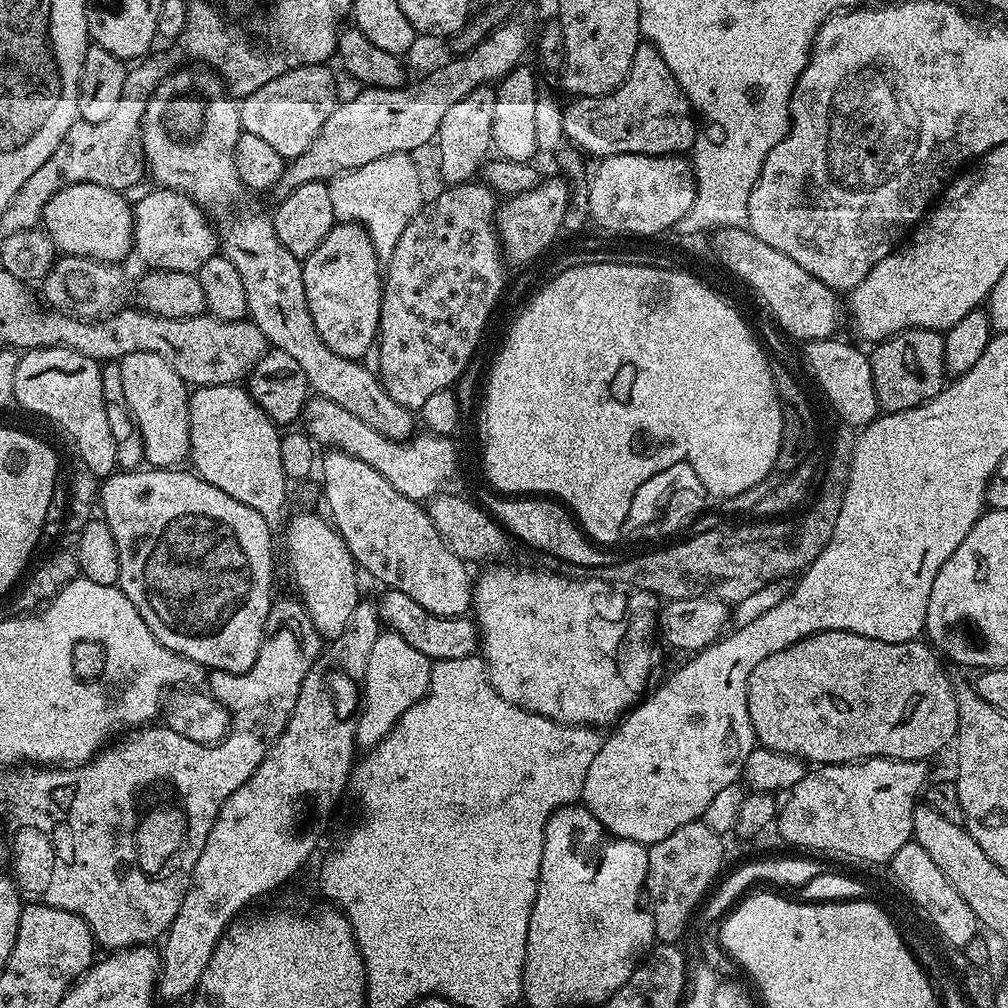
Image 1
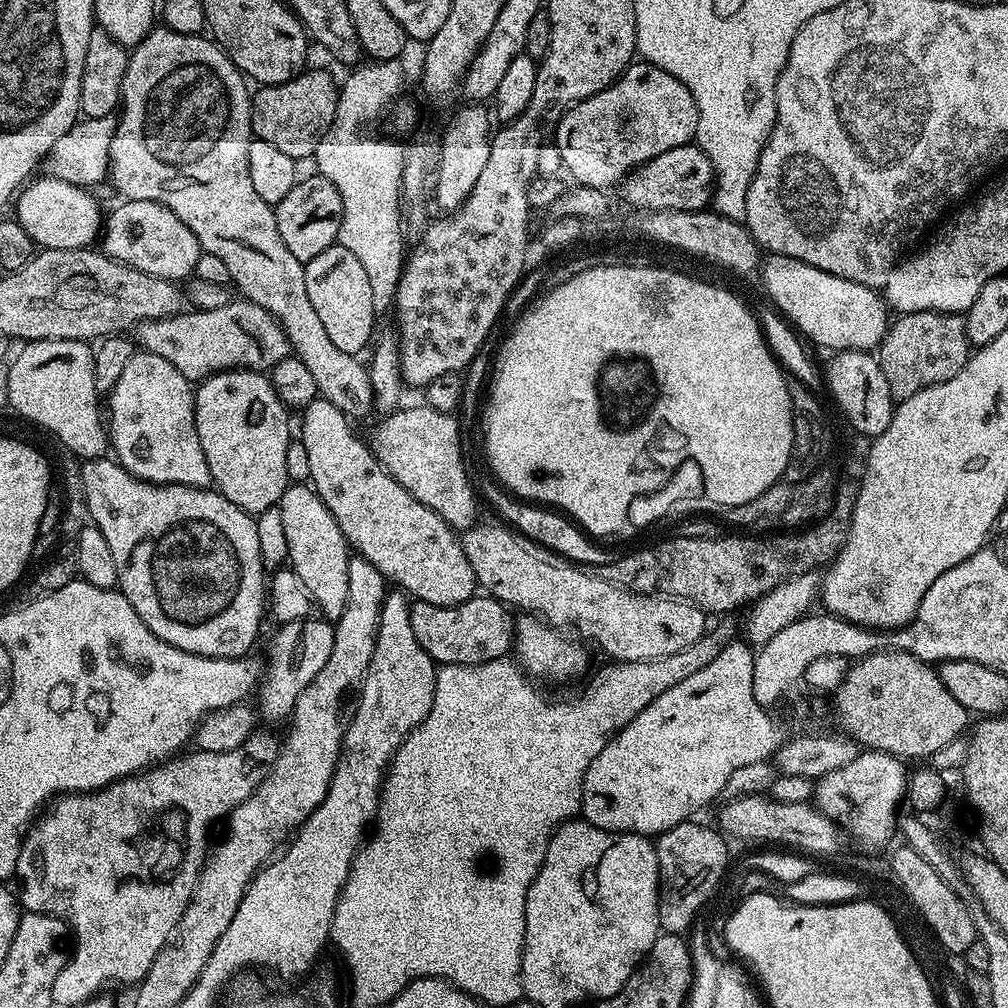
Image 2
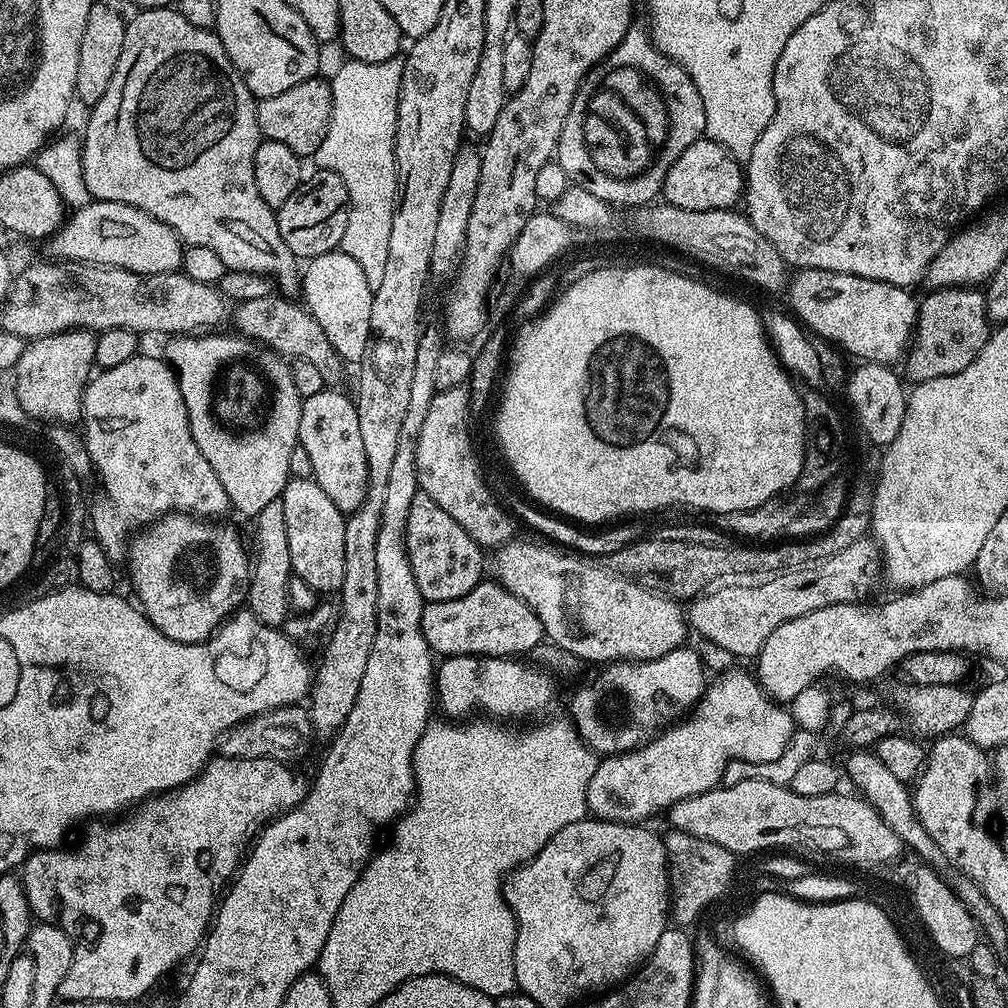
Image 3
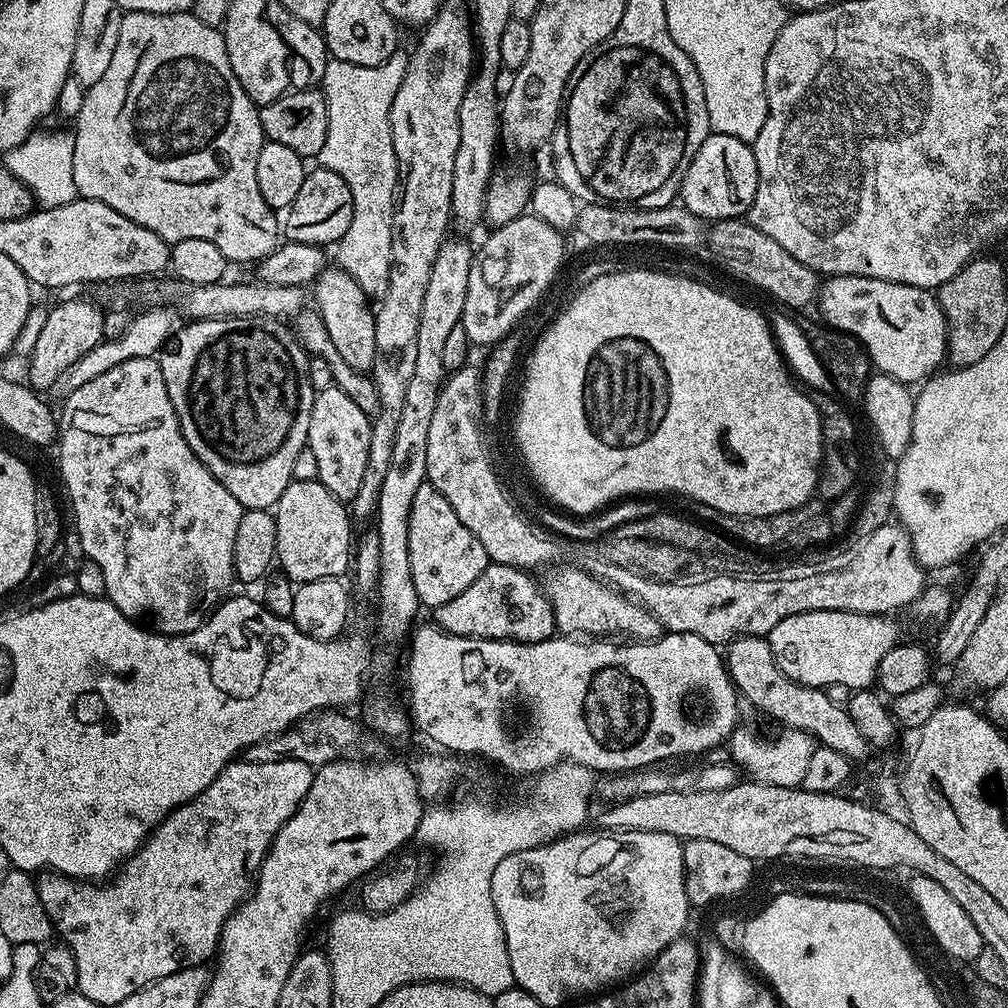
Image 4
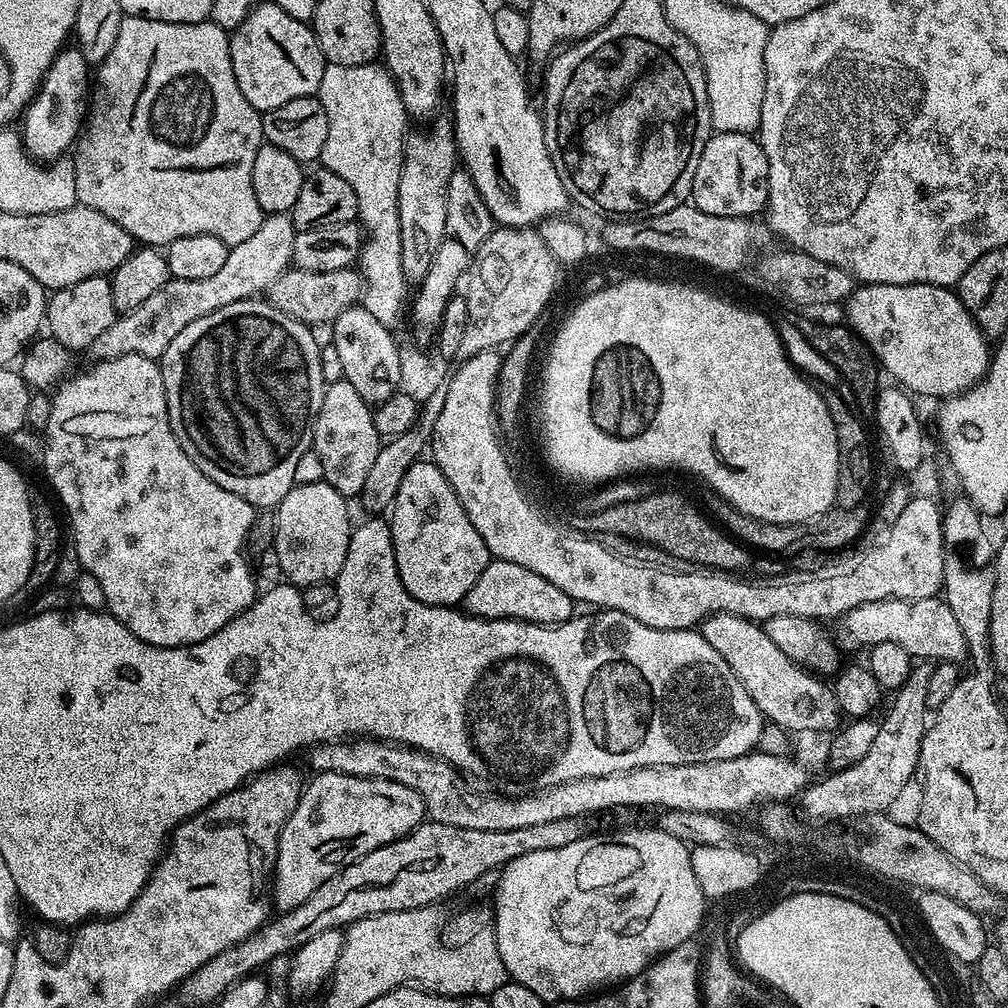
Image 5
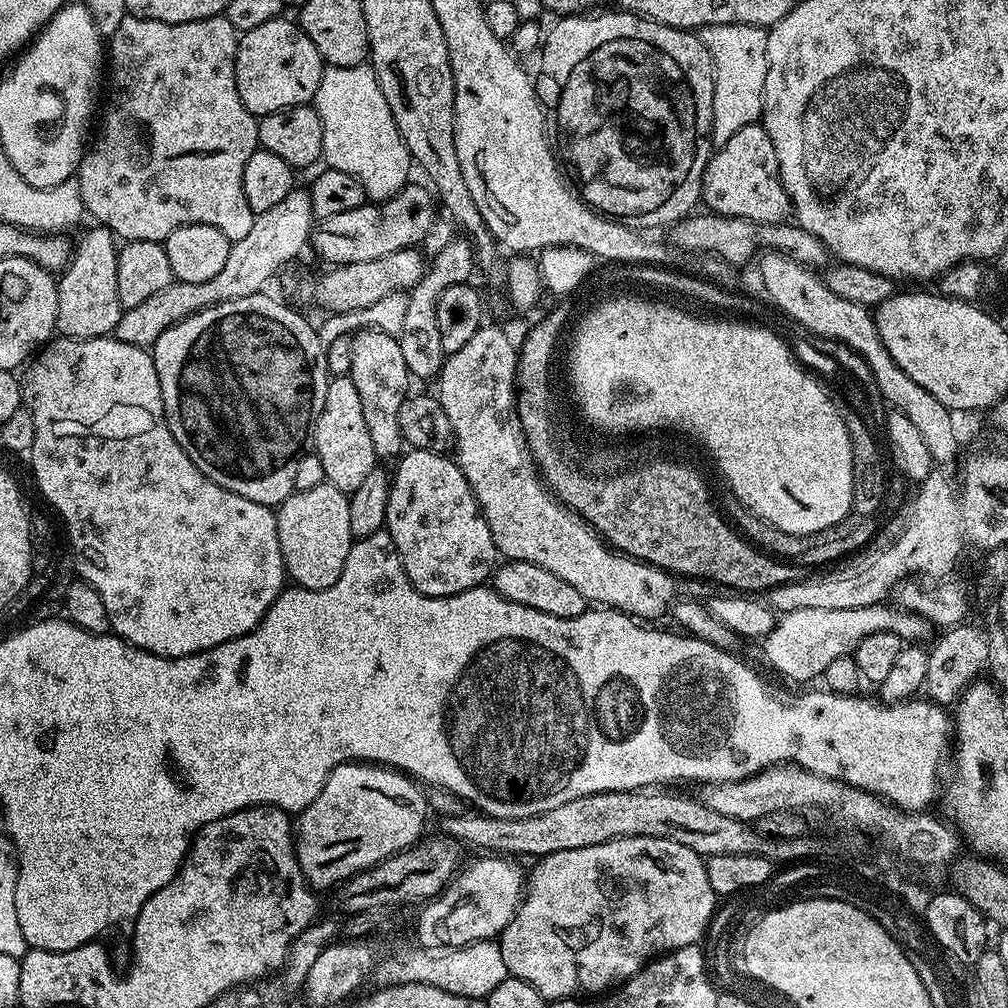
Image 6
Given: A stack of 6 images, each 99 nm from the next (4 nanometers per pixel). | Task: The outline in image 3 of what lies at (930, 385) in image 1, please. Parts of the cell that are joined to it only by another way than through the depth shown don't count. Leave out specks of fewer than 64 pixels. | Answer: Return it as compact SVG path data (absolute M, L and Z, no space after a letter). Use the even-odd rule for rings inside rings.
M965 286L938 288L929 293L925 300L919 301L916 330L902 364L908 371L907 379L912 379L912 382L946 378L950 374L958 374L958 370L966 370L966 366L970 366L970 362L978 358L990 335L990 321L983 291Z

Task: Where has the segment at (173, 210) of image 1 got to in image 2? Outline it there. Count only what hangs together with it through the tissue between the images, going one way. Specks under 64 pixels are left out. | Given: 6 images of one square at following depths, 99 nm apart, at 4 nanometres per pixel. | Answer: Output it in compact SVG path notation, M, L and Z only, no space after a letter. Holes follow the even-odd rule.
M124 200L109 216L107 213L102 224L102 244L103 240L102 251L111 260L173 282L187 281L195 273L201 254L190 226L166 206L149 200Z

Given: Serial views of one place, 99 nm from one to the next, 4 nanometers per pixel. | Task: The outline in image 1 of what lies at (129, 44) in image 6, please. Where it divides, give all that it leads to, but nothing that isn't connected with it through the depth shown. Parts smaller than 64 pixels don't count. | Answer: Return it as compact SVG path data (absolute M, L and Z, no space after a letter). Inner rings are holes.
M188 66L192 68L180 68L177 72L169 71L161 80L158 87L152 92L152 97L146 102L144 111L144 126L140 130L140 144L144 147L144 162L150 176L156 179L155 183L162 188L169 188L175 192L184 192L190 199L195 200L201 208L207 210L213 217L224 216L231 206L232 200L236 200L242 193L242 185L238 178L238 170L234 166L234 150L238 146L238 138L242 131L240 126L240 105L233 97L228 95L228 90L224 86L224 81L215 72L204 66ZM252 212L230 221L224 232L222 228L219 233L218 244L222 255L234 262L242 278L250 320L275 351L290 354L290 358L302 366L302 374L306 374L308 387L315 395L338 402L338 406L350 410L354 418L362 418L366 426L374 426L387 440L407 440L417 431L418 420L413 409L394 402L373 369L371 372L363 368L360 360L347 360L334 354L334 350L322 342L322 334L318 334L314 318L310 318L301 261L282 246L271 215Z

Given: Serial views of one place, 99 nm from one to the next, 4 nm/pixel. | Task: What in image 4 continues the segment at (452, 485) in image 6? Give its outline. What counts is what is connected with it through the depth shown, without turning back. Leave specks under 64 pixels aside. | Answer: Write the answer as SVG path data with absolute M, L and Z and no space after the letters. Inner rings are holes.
M425 482L418 486L418 494L414 494L414 506L410 506L410 574L414 574L414 590L418 590L418 598L425 609L434 610L450 598L458 598L462 590L466 590L482 574L482 570L490 563L486 550L482 550L482 542L458 522L458 514L450 502L434 485Z

